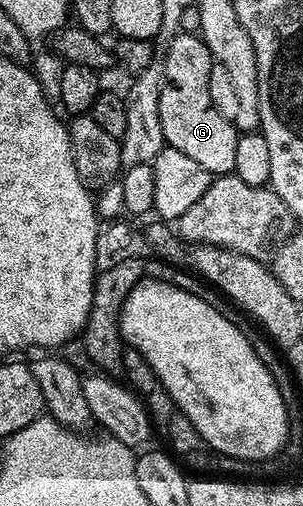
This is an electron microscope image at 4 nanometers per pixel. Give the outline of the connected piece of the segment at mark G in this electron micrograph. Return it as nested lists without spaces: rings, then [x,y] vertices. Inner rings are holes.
[[[181,32],[166,46],[162,56],[164,65],[164,85],[158,102],[158,114],[162,118],[162,134],[164,143],[174,150],[182,150],[194,162],[200,163],[202,170],[212,173],[213,177],[226,176],[234,173],[234,157],[238,150],[238,133],[235,126],[222,118],[219,108],[214,103],[212,92],[212,68],[214,61],[210,50],[204,45],[199,35]]]

